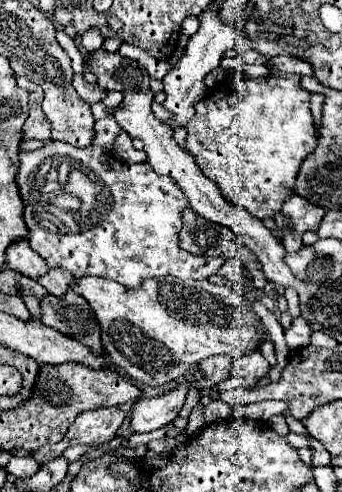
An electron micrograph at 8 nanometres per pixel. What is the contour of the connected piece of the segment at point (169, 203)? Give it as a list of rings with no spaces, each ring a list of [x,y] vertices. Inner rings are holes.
[[[118,107],[108,109],[108,115],[96,121],[96,127],[94,127],[94,129],[96,129],[94,143],[92,143],[90,147],[86,147],[86,149],[78,149],[78,147],[72,147],[70,143],[62,143],[62,141],[50,141],[46,147],[42,147],[42,149],[38,149],[38,151],[26,151],[26,153],[20,153],[18,187],[20,187],[20,193],[22,193],[22,201],[24,201],[24,205],[26,205],[26,209],[24,209],[24,219],[26,219],[26,225],[28,225],[28,231],[30,231],[30,235],[28,235],[30,247],[46,261],[48,267],[64,269],[64,271],[68,271],[68,273],[74,275],[74,277],[96,275],[96,277],[114,279],[114,281],[122,283],[124,287],[140,287],[142,281],[148,279],[148,277],[168,277],[168,275],[170,275],[170,277],[182,277],[182,279],[208,279],[210,275],[216,275],[218,269],[224,265],[226,259],[222,259],[222,257],[202,257],[202,255],[192,255],[192,253],[188,253],[188,251],[182,251],[180,245],[178,245],[178,231],[182,229],[182,215],[180,215],[180,211],[182,211],[184,207],[188,207],[188,199],[186,199],[186,195],[176,187],[176,183],[174,183],[170,177],[158,175],[158,173],[150,167],[150,163],[126,165],[126,163],[122,163],[122,161],[116,161],[116,159],[110,155],[112,145],[114,145],[114,139],[116,139],[118,131],[120,131],[118,123],[114,123],[114,117],[112,117],[116,109],[118,109]],[[74,169],[80,169],[80,175],[78,175],[80,179],[74,179],[74,187],[70,189],[70,187],[68,187],[70,179],[68,179],[68,177],[64,179],[64,171],[74,171]],[[94,183],[102,183],[102,211],[80,211],[82,205],[86,203],[86,201],[82,201],[82,199],[88,197],[88,193],[92,191]]]

